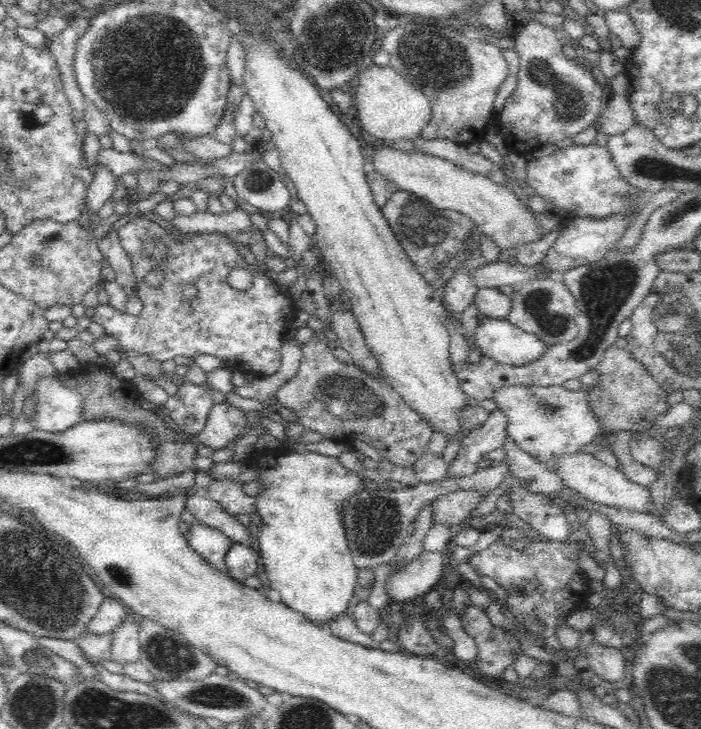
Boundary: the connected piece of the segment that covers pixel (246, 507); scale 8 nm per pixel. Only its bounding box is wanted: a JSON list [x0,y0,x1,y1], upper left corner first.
[206,478,256,514]

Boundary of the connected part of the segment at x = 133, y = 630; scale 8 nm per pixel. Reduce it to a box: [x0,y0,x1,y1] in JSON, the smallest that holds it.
[109,610,140,664]

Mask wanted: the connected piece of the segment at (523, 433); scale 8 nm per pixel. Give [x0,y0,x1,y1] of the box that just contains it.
[491,385,604,474]

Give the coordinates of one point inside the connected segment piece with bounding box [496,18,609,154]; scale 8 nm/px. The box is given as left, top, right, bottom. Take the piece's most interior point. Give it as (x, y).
(556, 97)

